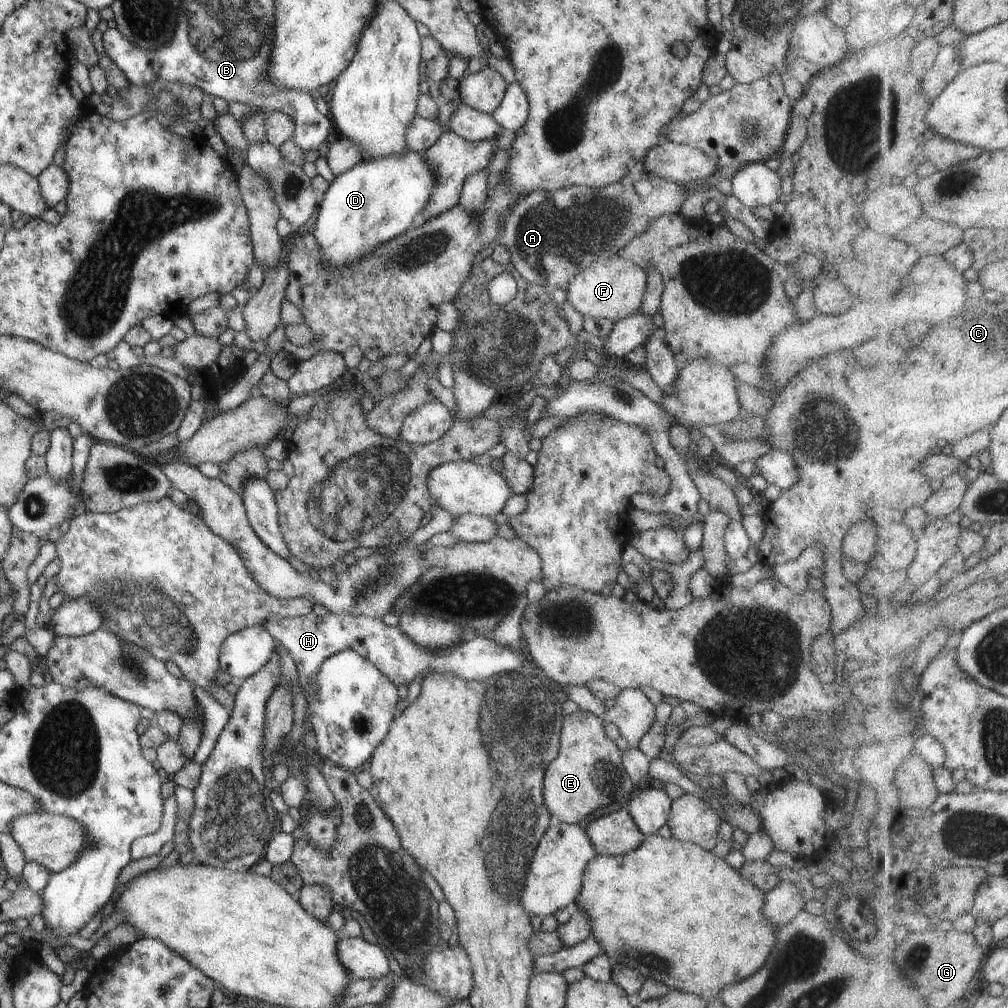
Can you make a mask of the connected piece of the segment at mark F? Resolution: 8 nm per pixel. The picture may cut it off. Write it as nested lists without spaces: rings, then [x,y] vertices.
[[[613,254],[611,257],[591,262],[587,268],[573,276],[567,286],[566,301],[581,317],[590,316],[600,321],[607,319],[615,323],[638,313],[646,286],[647,276],[643,268],[639,268],[631,260]]]

